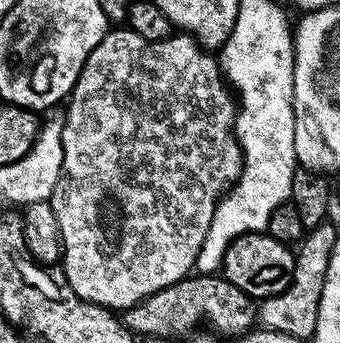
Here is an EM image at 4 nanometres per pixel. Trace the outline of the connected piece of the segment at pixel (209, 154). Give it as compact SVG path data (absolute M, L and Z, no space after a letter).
M114 26L107 31L104 37L97 46L92 50L92 54L88 54L88 58L84 62L82 72L78 76L78 81L74 84L74 90L68 97L68 103L65 105L66 116L64 115L64 123L62 126L62 145L64 146L64 162L62 163L62 173L58 179L58 185L49 202L52 210L55 211L56 220L59 222L59 232L62 235L62 253L60 259L60 267L65 272L70 288L78 295L81 300L87 300L93 304L99 304L101 308L111 310L125 310L136 306L142 300L147 300L152 294L156 294L160 290L164 290L168 286L172 286L176 282L186 279L195 271L198 263L198 255L200 254L200 246L204 246L204 238L208 238L208 226L212 226L212 216L216 214L216 206L218 201L222 199L224 193L233 188L235 182L240 178L242 173L242 147L238 141L238 135L234 132L234 119L238 117L238 105L236 96L228 87L220 67L219 61L214 60L209 51L203 48L193 36L189 34L171 34L167 40L149 40L140 34L136 34L128 26Z

